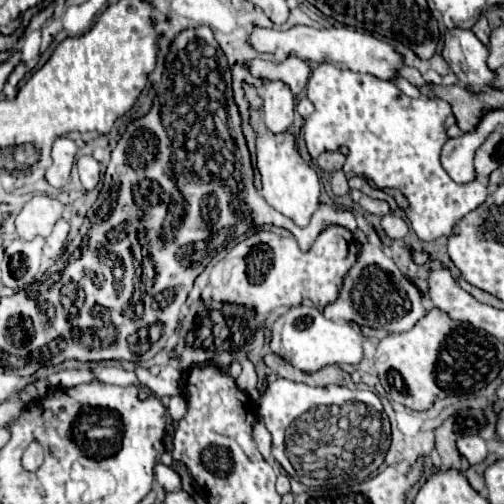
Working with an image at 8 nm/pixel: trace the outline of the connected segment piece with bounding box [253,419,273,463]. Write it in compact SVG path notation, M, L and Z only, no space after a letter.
M261 419L257 421L257 425L253 429L253 439L255 439L255 443L257 443L259 453L263 455L263 459L267 459L269 463L273 463L273 455L271 455L271 435L265 429L265 425L263 425Z

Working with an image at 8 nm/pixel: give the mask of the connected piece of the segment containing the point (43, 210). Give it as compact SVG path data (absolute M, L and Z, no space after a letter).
M35 195L23 211L17 215L17 233L19 237L31 241L35 237L47 237L53 231L53 225L63 215L63 203L49 195Z

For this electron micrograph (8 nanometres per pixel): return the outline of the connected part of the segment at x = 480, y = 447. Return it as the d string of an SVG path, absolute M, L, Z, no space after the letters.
M467 435L467 437L461 437L459 443L459 453L469 461L469 465L477 465L477 463L483 463L485 457L487 457L487 445L485 445L485 439L481 439L479 435Z

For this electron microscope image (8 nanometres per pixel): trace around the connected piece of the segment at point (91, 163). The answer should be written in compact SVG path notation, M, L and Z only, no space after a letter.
M91 155L79 157L77 159L77 169L79 169L79 177L81 177L83 187L87 191L93 191L101 181L101 165L99 165L99 161L93 159Z

